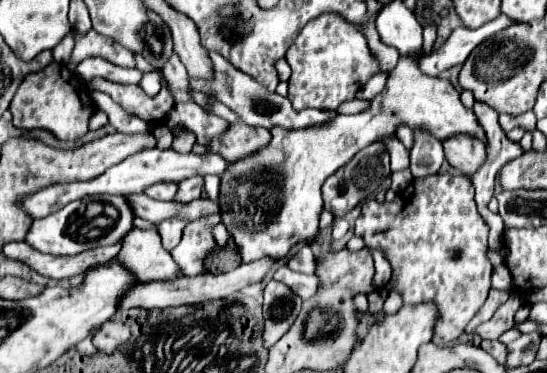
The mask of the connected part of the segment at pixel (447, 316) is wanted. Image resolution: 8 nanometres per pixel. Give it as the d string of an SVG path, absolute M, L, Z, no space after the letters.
M429 175L423 179L415 179L405 191L401 191L395 201L377 203L369 199L363 203L361 215L355 221L355 235L359 235L367 247L383 249L393 267L395 289L403 293L403 301L411 305L419 303L435 303L439 319L433 327L433 343L443 347L451 345L473 319L473 315L481 309L491 289L491 263L487 259L487 235L489 227L483 217L477 213L473 201L471 181L463 175Z

